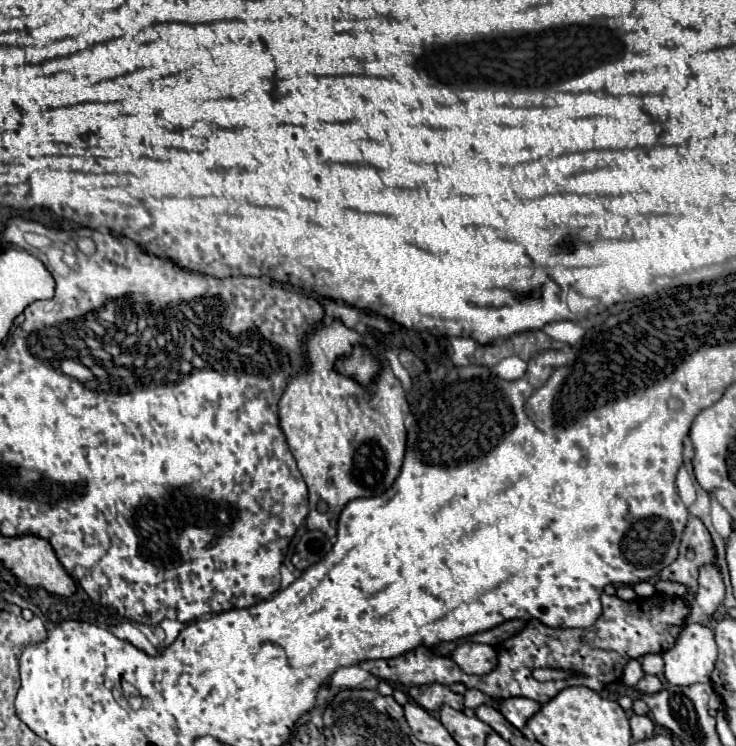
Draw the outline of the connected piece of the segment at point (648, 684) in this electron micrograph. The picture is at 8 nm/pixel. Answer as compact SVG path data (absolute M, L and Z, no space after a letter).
M646 674L646 676L642 676L642 680L636 684L636 688L638 688L640 692L644 692L644 694L656 694L656 692L662 690L662 682L658 680L658 676Z

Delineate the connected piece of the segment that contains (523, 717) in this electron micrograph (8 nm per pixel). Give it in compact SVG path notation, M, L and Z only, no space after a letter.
M514 696L514 698L506 698L500 704L500 712L504 714L504 718L516 726L518 730L524 728L524 724L528 722L530 716L534 716L540 710L538 702L532 702L530 698L522 698L522 696Z

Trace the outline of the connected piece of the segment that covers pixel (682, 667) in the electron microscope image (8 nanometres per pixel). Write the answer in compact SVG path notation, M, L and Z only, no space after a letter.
M686 624L676 644L662 654L664 676L676 686L710 682L716 656L718 646L714 630L704 624Z

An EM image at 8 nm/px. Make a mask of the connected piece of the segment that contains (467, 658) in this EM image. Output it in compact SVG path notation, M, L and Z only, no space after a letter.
M464 642L452 652L452 660L466 672L466 674L488 674L498 664L498 654L488 644L478 642Z

